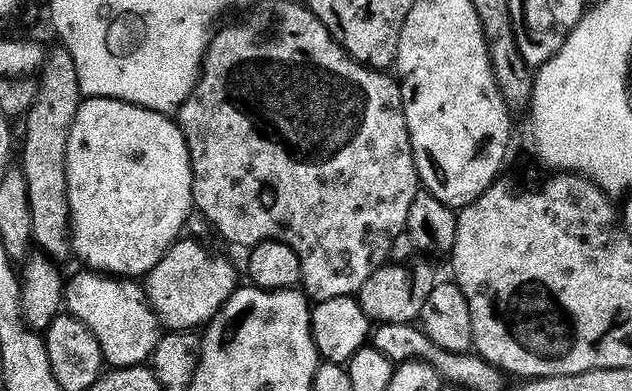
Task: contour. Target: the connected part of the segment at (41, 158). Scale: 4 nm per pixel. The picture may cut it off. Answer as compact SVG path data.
M63 46L48 49L45 64L37 80L35 102L23 117L25 137L19 140L19 167L27 178L27 194L31 202L31 230L33 244L48 257L70 255L71 233L69 230L69 203L67 202L67 134L71 134L71 122L75 122L75 110L79 110L81 87L79 74L75 74L75 62L71 54Z

